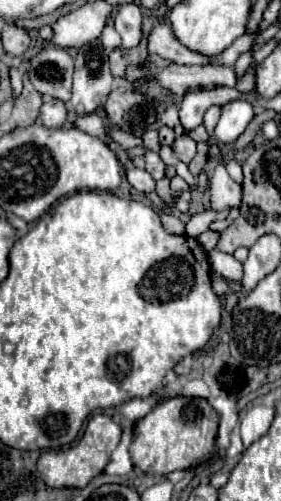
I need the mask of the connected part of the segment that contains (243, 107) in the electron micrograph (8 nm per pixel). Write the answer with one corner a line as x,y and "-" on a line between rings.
229,101
221,105
221,117
215,127
215,135
227,145
235,143
237,137
245,131
249,121
253,119
253,105
247,101

